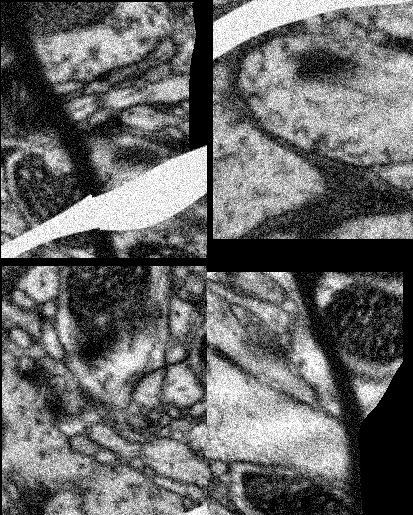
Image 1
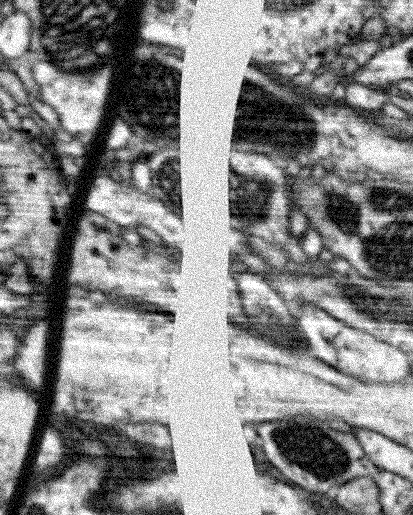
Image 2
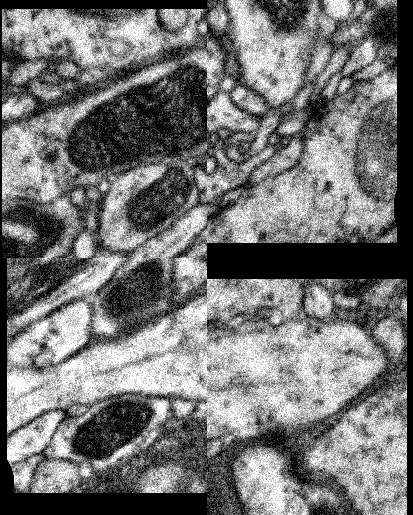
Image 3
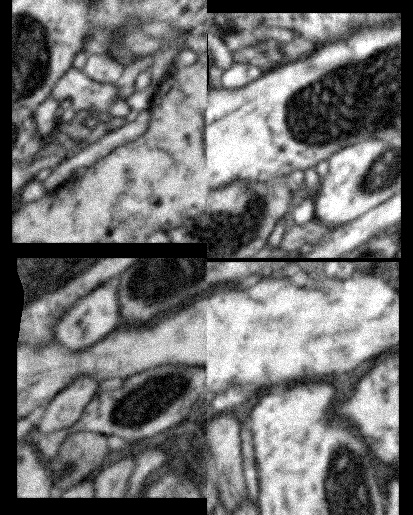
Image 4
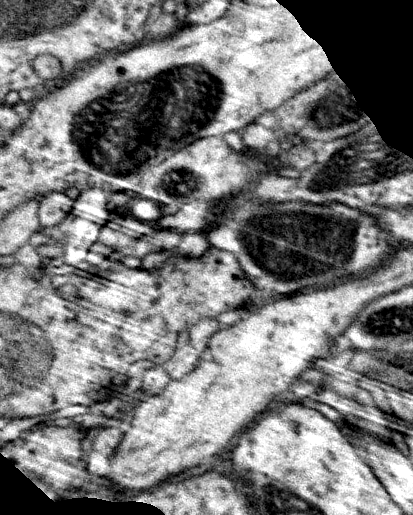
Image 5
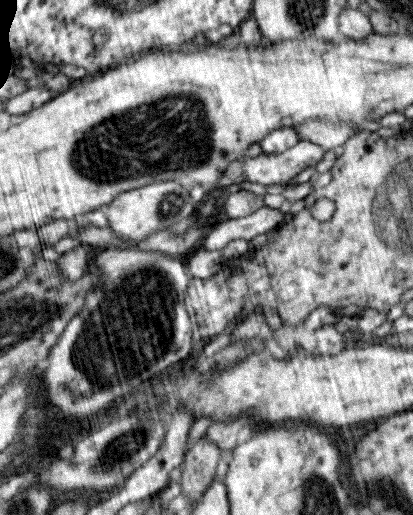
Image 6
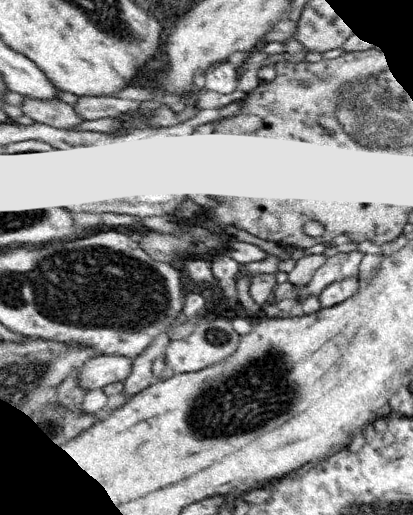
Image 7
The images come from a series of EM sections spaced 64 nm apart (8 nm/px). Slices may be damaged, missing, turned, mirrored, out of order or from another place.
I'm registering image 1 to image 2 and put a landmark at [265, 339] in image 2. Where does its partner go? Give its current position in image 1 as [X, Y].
[263, 383]

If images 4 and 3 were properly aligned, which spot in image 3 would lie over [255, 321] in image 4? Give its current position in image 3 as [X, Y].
[233, 368]

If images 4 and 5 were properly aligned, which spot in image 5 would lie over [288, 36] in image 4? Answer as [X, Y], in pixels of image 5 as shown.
[150, 23]

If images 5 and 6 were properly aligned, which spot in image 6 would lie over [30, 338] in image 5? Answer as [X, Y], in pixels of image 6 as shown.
[385, 215]

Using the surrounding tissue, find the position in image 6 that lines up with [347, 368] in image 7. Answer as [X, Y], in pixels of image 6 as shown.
[234, 87]

